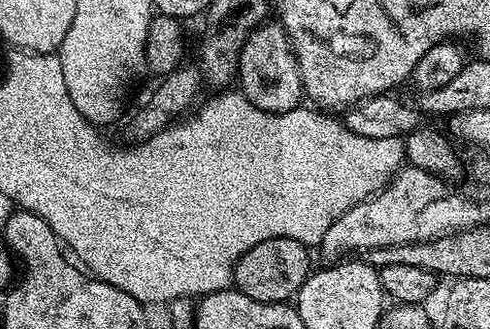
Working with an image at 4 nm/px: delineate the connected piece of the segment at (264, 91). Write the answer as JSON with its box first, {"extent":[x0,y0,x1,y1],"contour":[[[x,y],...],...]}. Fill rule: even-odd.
{"extent":[237,21,304,113],"contour":[[[267,21],[256,28],[244,41],[238,58],[237,86],[264,113],[288,113],[303,106],[304,92],[294,47],[286,36],[281,22]]]}

